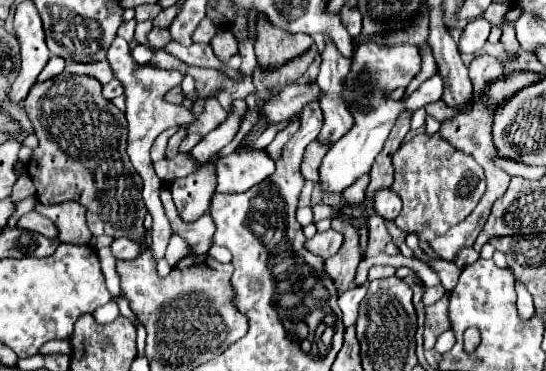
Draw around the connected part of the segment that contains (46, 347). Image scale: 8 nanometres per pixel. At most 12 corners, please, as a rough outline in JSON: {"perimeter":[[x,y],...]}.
{"perimeter":[[51,340],[39,352],[43,355],[71,353],[70,340]]}

